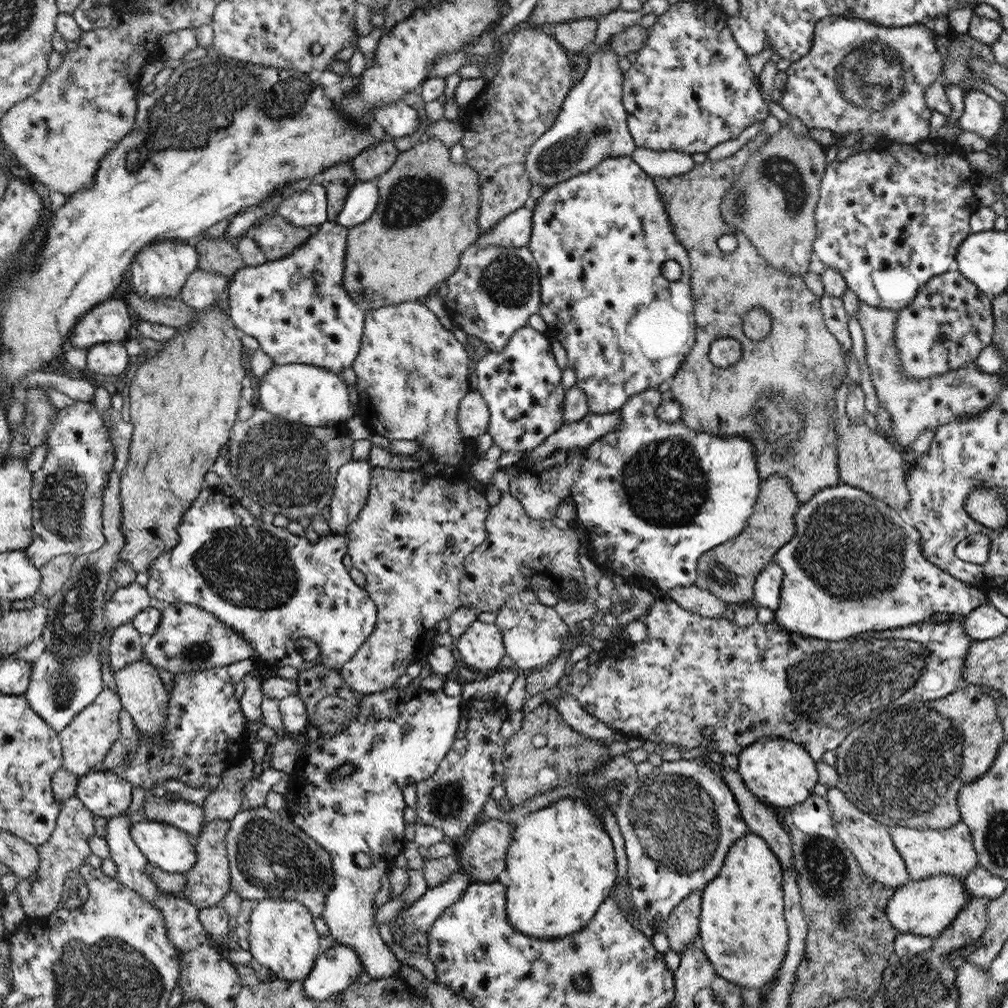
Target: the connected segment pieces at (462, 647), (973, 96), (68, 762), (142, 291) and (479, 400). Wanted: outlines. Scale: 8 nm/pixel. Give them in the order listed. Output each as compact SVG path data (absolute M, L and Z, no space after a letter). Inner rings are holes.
M478 619L474 621L454 642L454 649L459 652L460 660L474 672L494 670L507 653L500 631L494 623L484 623Z
M972 90L964 94L964 110L958 119L961 130L976 132L987 140L1004 128L1004 110L988 94Z
M112 688L99 696L95 704L82 711L72 722L71 726L60 732L63 739L63 753L65 756L64 768L73 773L85 777L90 771L97 770L108 758L115 744L122 740L122 728L120 728L120 714L124 709L120 693Z
M163 240L147 246L135 256L129 278L135 292L143 298L178 298L187 278L198 269L198 254L184 254L184 242Z
M476 390L468 393L459 406L460 432L467 438L488 434L490 411L483 396Z

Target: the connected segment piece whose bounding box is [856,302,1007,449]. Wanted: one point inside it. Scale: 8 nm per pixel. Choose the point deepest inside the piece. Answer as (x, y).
(915, 405)

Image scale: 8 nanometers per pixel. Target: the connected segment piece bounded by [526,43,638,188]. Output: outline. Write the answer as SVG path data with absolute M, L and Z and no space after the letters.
M606 43L590 54L584 77L572 88L556 128L546 132L531 146L527 154L527 173L533 184L546 188L564 183L573 176L591 171L606 159L631 156L638 145L627 127L628 113L623 104L623 72L618 67L615 50Z

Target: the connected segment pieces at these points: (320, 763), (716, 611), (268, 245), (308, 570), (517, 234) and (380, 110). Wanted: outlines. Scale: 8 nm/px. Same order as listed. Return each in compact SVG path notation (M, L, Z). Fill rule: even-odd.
M409 685L402 689L392 686L386 691L364 695L358 704L359 715L341 733L334 736L320 733L314 742L308 741L305 732L300 732L297 737L301 760L293 772L285 777L289 782L284 795L285 808L297 826L331 853L334 877L332 889L326 896L322 919L337 945L354 948L362 956L367 974L372 979L398 976L403 968L401 962L386 948L374 922L378 910L374 908L376 893L382 888L382 878L388 874L390 862L394 862L394 858L402 853L406 842L402 788L427 779L438 770L455 742L465 703L462 696L448 696L442 689L431 691L420 687L410 688ZM346 763L354 764L356 771L345 777L331 774L334 768ZM358 852L370 856L372 863L369 867L363 869L356 865L354 856Z
M695 584L688 587L675 587L671 591L666 592L665 595L673 601L677 601L688 611L699 613L700 616L712 618L723 616L722 614L729 607L729 604L720 600L711 592L698 588Z
M278 214L264 219L260 225L252 228L247 236L256 241L268 261L290 255L296 247L311 238L308 228L292 225Z
M206 486L204 491L200 492L199 497L191 508L185 512L182 522L179 524L179 535L181 536L179 544L172 550L166 551L164 555L160 555L155 560L155 564L151 567L151 570L147 573L148 583L145 585L147 591L152 598L157 598L166 605L178 602L193 604L207 609L209 613L214 613L224 623L231 625L231 628L238 629L250 641L251 647L255 648L255 652L258 652L258 656L254 656L253 658L257 668L278 669L280 666L294 666L298 672L302 672L307 668L312 668L318 662L322 666L340 670L359 651L362 644L370 638L371 632L375 630L378 621L378 606L375 604L375 601L370 600L371 595L368 593L368 590L358 586L353 581L353 578L350 578L346 566L342 564L342 560L347 560L344 557L344 554L346 554L346 544L350 544L350 540L346 534L331 534L322 537L315 536L314 538L308 535L296 536L295 533L292 533L286 527L276 527L272 523L267 524L262 519L255 518L228 490ZM303 638L313 640L319 648L319 657L311 662L304 660L303 655L298 651L298 642Z
M524 205L518 211L511 212L504 220L490 231L482 232L475 245L478 248L491 246L526 247L532 232L532 205Z
M403 100L375 106L375 119L382 124L385 134L390 138L402 138L418 132L420 114Z

